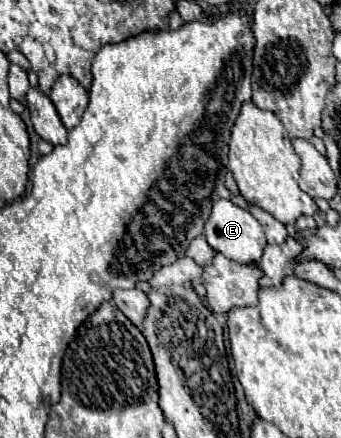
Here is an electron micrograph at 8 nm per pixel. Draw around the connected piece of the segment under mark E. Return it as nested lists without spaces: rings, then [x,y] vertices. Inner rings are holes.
[[[218,199],[212,205],[212,213],[204,225],[204,235],[208,245],[222,253],[224,257],[236,261],[236,263],[252,263],[252,261],[260,261],[262,251],[266,247],[266,237],[262,231],[262,225],[252,217],[250,211],[240,209],[238,205],[234,205],[230,199]]]

